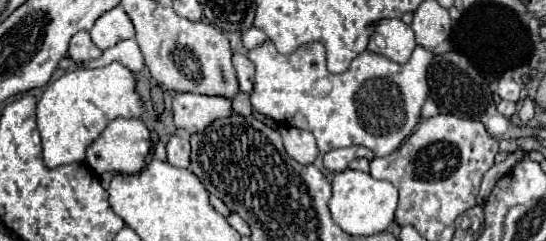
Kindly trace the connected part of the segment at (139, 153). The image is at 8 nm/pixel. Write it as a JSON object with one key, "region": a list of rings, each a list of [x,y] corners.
{"region":[[[113,119],[101,137],[87,149],[85,163],[97,173],[139,173],[145,167],[145,159],[151,151],[151,133],[141,119]]]}

